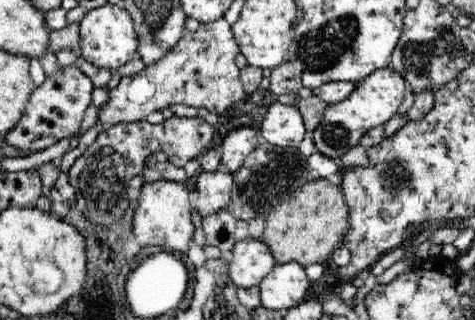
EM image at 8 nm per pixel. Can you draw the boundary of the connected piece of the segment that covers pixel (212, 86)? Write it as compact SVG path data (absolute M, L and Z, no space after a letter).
M219 18L209 23L201 24L197 31L185 31L181 40L155 64L146 66L132 76L120 78L119 84L111 90L108 100L99 106L97 122L102 130L121 123L136 123L145 121L151 112L161 111L173 104L184 104L193 108L207 108L209 112L221 113L233 102L243 100L247 94L240 78L240 68L235 64L235 56L240 53L239 45L234 37L232 26L227 18Z

